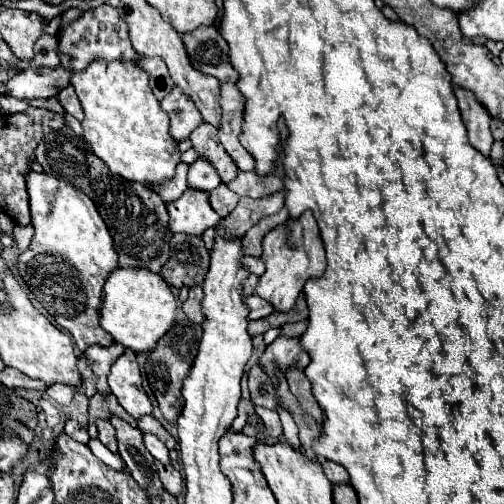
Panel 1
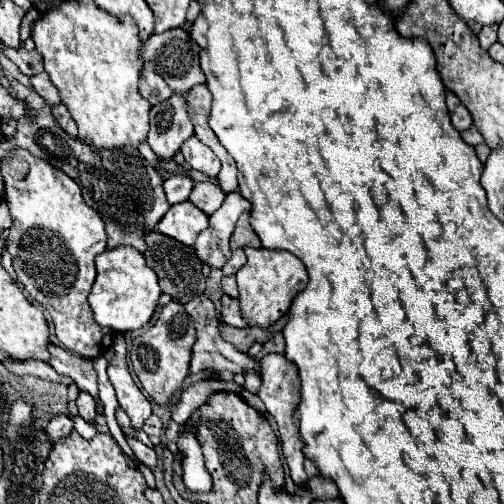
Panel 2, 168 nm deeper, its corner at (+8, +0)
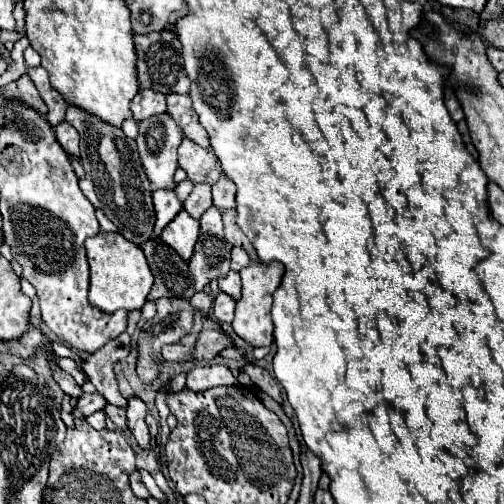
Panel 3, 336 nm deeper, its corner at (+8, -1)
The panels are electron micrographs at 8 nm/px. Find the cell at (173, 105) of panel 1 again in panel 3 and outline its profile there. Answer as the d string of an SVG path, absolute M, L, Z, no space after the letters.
M164 112L164 114L156 114L156 116L150 116L146 120L142 120L138 124L140 128L140 134L136 138L136 144L138 144L138 152L140 152L140 158L142 158L142 166L148 174L148 180L150 180L150 186L152 190L158 190L158 188L174 188L174 172L178 168L178 156L176 156L176 150L184 138L184 132L182 128L174 122L174 118Z

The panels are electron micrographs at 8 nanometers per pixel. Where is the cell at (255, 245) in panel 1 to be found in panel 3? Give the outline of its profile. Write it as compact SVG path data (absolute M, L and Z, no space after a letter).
M228 208L228 210L222 212L222 216L224 216L224 232L226 232L226 240L228 240L232 246L244 248L252 260L258 260L254 246L250 244L250 240L244 236L244 232L242 232L242 230L238 228L238 224L236 224L236 210L234 210L234 208Z

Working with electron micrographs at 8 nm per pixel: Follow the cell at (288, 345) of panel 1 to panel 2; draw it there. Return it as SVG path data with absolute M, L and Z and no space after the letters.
M270 353L264 359L258 361L260 369L262 369L262 385L258 389L258 397L264 401L268 413L276 419L278 429L280 429L280 437L282 437L282 455L290 467L290 475L292 481L296 483L296 487L306 487L308 483L308 475L304 471L304 453L302 447L304 443L300 441L300 433L296 429L296 405L298 405L298 375L294 365L280 353Z

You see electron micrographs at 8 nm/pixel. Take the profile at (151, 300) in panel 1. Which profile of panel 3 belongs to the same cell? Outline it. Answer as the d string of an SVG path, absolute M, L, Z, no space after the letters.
M100 232L96 238L88 238L86 254L90 264L90 304L98 306L106 314L114 314L116 310L142 310L146 304L146 296L154 284L154 276L148 268L144 252L128 242L120 234L104 234Z

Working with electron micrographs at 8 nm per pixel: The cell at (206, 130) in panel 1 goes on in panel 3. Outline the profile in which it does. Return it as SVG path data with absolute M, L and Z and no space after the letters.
M184 138L178 148L178 164L188 174L188 178L204 184L214 184L220 178L220 164L214 152L196 146L190 138Z

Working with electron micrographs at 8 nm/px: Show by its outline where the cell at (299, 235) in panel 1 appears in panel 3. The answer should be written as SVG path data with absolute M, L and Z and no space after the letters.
M250 262L250 266L240 270L242 276L242 298L236 304L236 318L232 322L234 332L250 346L270 346L274 342L274 322L270 316L272 310L272 294L280 288L284 278L284 264L280 262Z

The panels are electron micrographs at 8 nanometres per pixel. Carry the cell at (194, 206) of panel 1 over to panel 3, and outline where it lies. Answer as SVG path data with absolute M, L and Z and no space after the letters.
M180 210L176 218L160 234L160 238L168 242L168 246L172 246L184 260L190 260L198 236L200 236L200 222L194 220L186 210Z

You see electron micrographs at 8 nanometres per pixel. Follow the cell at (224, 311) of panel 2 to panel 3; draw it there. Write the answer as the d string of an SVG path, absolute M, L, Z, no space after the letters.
M218 292L216 302L214 302L216 320L222 324L232 324L234 322L234 310L236 310L236 300L224 292Z

